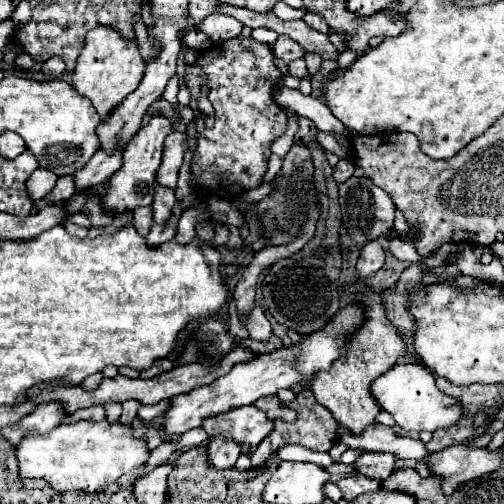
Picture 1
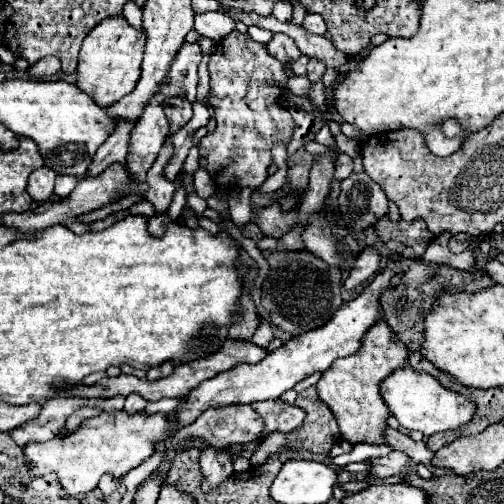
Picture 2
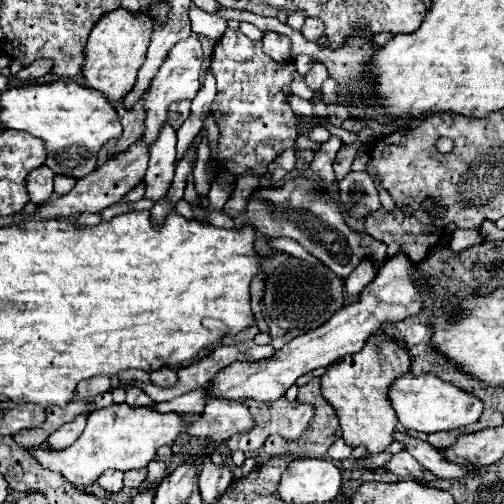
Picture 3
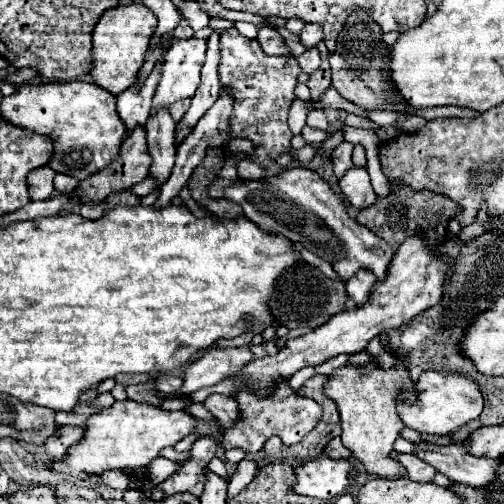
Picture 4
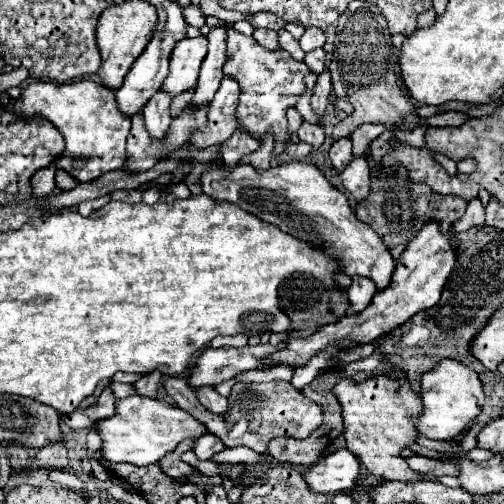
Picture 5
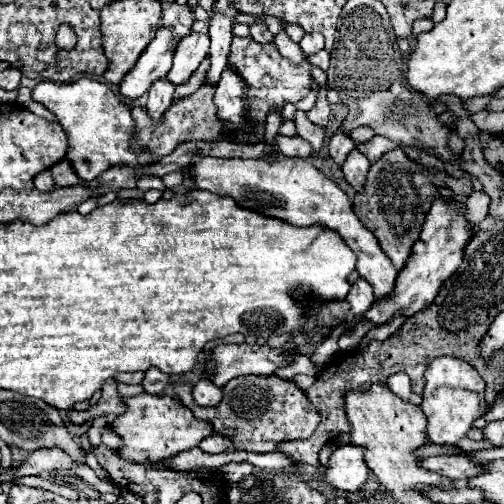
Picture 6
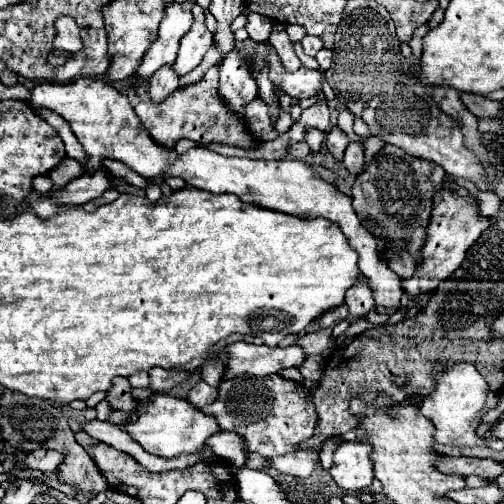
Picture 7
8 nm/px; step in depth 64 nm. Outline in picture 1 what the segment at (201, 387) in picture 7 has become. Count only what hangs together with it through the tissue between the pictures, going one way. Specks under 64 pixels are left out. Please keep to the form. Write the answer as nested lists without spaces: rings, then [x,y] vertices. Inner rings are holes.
[[[240,406],[224,414],[204,418],[200,428],[210,438],[234,440],[242,446],[256,448],[268,436],[268,432],[272,432],[274,424],[254,406]]]

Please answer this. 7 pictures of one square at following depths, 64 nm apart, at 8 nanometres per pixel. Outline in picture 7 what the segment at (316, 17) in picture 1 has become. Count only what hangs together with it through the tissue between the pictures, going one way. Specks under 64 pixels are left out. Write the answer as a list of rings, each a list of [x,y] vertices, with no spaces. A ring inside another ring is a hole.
[[[304,36],[300,44],[304,46],[304,52],[306,52],[308,56],[316,56],[318,50],[322,48],[322,40],[316,38],[316,36]]]

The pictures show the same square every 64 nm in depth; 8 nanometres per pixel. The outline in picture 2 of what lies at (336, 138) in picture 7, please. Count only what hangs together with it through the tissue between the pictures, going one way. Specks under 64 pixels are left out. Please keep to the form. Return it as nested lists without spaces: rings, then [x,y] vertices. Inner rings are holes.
[[[340,152],[338,158],[336,158],[336,172],[334,172],[334,178],[336,178],[338,182],[342,182],[348,174],[352,174],[352,158],[350,158],[348,154]]]

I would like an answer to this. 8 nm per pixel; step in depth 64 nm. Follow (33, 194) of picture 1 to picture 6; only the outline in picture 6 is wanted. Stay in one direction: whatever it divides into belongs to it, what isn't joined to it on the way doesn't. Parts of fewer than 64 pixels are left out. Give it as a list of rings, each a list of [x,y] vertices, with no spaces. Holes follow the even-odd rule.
[[[42,172],[40,176],[36,176],[36,178],[34,178],[34,186],[36,186],[36,190],[40,190],[40,192],[52,190],[52,188],[54,188],[54,180],[52,180],[50,172]]]

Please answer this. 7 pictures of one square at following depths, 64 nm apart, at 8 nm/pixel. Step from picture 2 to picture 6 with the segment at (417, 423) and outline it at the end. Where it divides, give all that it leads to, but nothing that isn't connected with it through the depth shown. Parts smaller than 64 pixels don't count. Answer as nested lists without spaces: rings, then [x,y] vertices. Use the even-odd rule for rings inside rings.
[[[452,356],[432,360],[426,370],[426,388],[422,396],[422,410],[428,418],[428,438],[436,444],[458,444],[472,430],[472,422],[488,410],[484,398],[484,380],[474,366]]]

